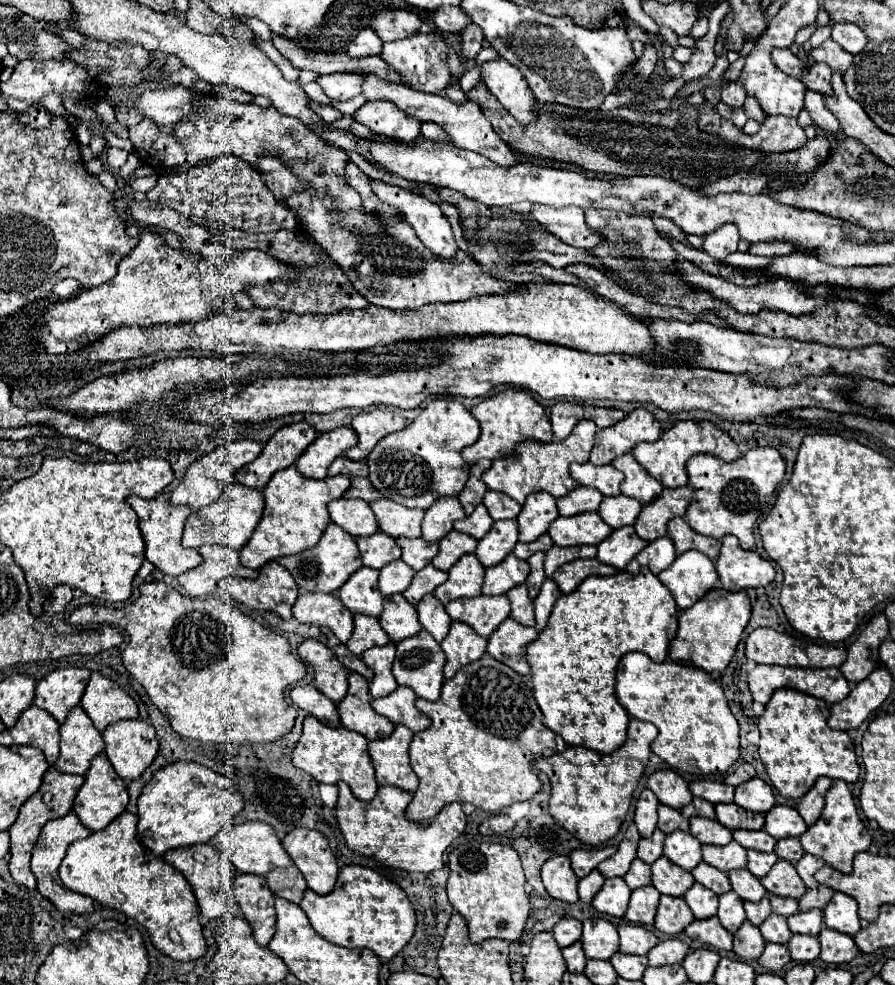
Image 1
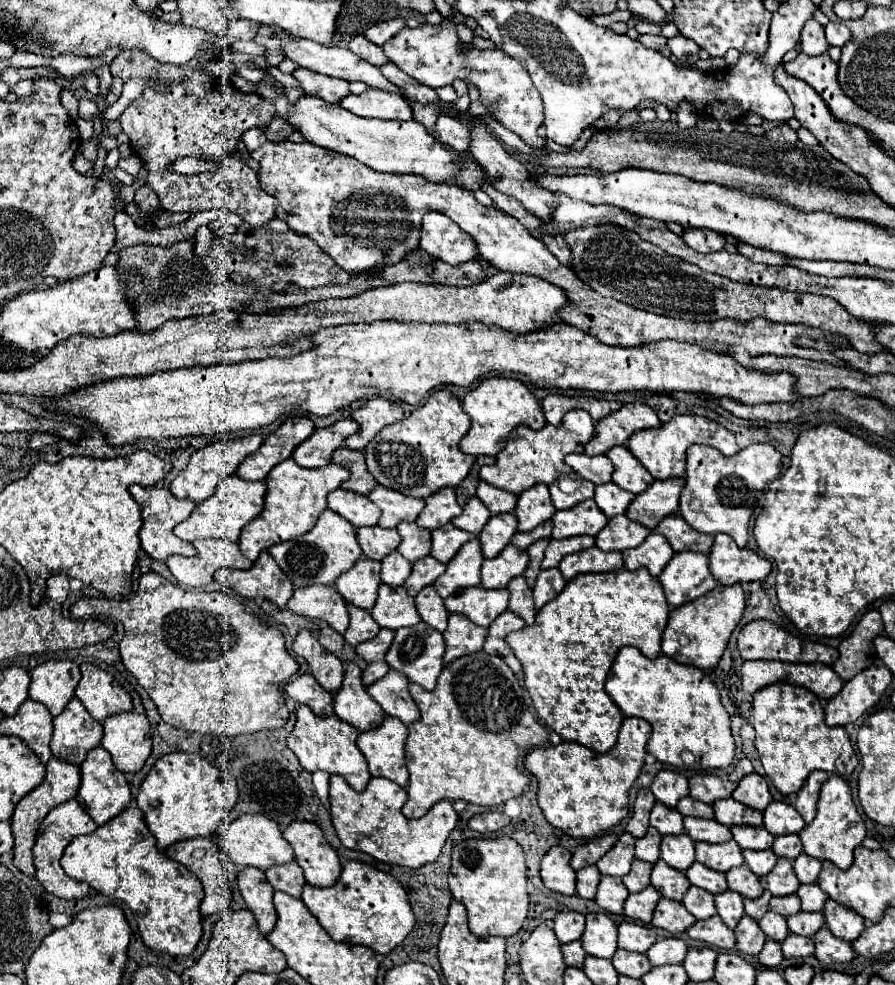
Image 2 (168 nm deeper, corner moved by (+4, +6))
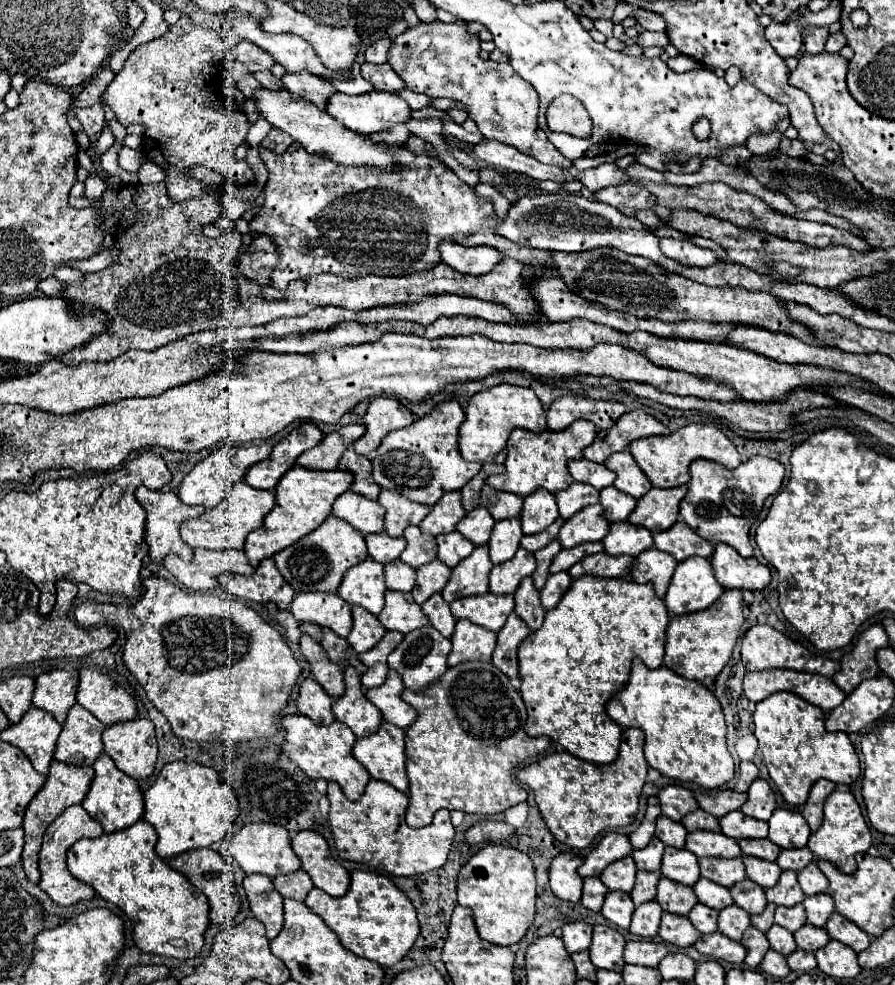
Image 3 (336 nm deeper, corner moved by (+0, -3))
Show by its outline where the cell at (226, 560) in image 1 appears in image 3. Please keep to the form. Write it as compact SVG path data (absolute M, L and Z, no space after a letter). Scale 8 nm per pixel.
M194 549L194 557L190 563L184 563L178 555L170 553L164 557L162 565L192 591L210 591L214 587L214 581L226 571L234 571L240 575L254 573L244 551L232 549L226 551Z

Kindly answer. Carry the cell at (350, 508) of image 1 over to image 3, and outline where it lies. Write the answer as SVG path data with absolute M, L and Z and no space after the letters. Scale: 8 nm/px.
M354 491L342 493L336 499L332 513L352 527L360 529L364 535L384 531L384 507L378 501L366 499L364 495L358 495Z

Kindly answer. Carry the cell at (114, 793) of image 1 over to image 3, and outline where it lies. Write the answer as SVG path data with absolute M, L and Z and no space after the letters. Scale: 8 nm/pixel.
M102 753L92 767L96 775L94 775L94 781L90 785L86 799L82 801L82 807L88 811L88 815L102 825L104 833L114 833L140 821L142 811L144 811L144 797L142 797L138 781L122 773L106 753Z

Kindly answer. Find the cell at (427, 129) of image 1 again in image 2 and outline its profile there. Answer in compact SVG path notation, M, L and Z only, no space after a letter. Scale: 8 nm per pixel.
M440 116L434 126L434 136L440 138L440 142L452 146L458 152L464 152L468 148L468 128L464 128L460 122L454 122L446 116Z

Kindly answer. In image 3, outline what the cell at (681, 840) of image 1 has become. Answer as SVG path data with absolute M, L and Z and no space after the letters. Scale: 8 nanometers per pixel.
M666 847L662 855L662 877L692 887L700 879L698 857L692 855L688 849L674 849Z

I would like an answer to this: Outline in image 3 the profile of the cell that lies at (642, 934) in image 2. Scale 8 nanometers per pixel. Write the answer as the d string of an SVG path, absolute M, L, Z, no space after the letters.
M628 941L624 949L626 963L642 967L658 967L658 963L668 955L664 943L656 941Z

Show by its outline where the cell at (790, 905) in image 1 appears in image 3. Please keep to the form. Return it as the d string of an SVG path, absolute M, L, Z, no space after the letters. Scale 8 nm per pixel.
M804 905L794 907L776 907L776 923L788 931L798 931L802 925L806 925L806 911Z

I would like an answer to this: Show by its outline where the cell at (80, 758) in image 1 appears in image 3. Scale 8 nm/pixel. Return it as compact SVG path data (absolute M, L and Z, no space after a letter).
M82 705L68 711L68 719L56 743L54 759L70 765L92 765L102 753L104 725Z

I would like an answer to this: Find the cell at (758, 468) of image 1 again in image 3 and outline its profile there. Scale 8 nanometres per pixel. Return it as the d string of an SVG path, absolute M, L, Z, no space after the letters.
M750 457L746 463L742 463L740 467L736 469L726 469L724 465L718 465L714 461L708 461L708 459L696 459L692 465L690 465L690 487L688 487L688 493L686 497L682 499L680 503L680 517L682 521L692 529L696 531L702 539L710 541L710 543L726 543L730 547L734 547L742 557L752 557L752 545L750 545L750 527L754 525L754 521L758 519L762 507L764 507L764 501L778 493L780 487L782 487L782 479L784 479L784 467L780 461L774 461L770 457Z

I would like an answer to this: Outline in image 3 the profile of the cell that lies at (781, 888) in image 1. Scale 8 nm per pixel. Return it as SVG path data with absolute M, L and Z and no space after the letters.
M782 871L776 887L766 891L766 899L774 905L798 905L804 901L804 897L806 895L800 891L794 871Z

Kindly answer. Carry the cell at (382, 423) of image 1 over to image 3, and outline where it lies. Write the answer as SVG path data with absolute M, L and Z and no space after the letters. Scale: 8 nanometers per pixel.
M376 397L370 401L370 407L364 415L366 433L354 443L354 451L360 455L372 455L380 441L394 429L408 427L414 421L410 409L406 409L394 397Z

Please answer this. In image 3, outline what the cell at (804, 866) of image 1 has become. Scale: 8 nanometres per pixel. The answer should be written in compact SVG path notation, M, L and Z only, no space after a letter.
M814 863L804 867L804 871L798 871L798 883L800 883L804 895L824 893L828 887L828 879L824 879L824 873Z

